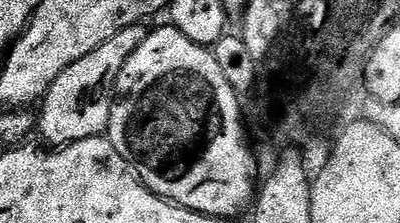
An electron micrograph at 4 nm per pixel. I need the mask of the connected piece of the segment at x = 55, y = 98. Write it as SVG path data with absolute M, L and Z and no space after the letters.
M138 23L131 27L123 27L107 43L95 47L91 55L83 55L67 71L55 79L55 83L45 92L43 100L40 102L41 117L39 113L39 133L50 141L48 144L53 147L70 145L83 139L102 136L109 128L111 111L113 110L113 101L101 101L105 96L114 92L119 75L131 59L131 55L143 43L147 29L144 24Z

